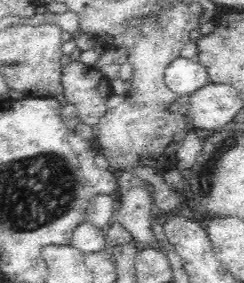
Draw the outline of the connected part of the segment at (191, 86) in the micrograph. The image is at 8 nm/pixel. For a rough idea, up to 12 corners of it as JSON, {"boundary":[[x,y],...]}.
{"boundary":[[178,57],[166,69],[166,85],[178,97],[210,83],[208,67]]}

